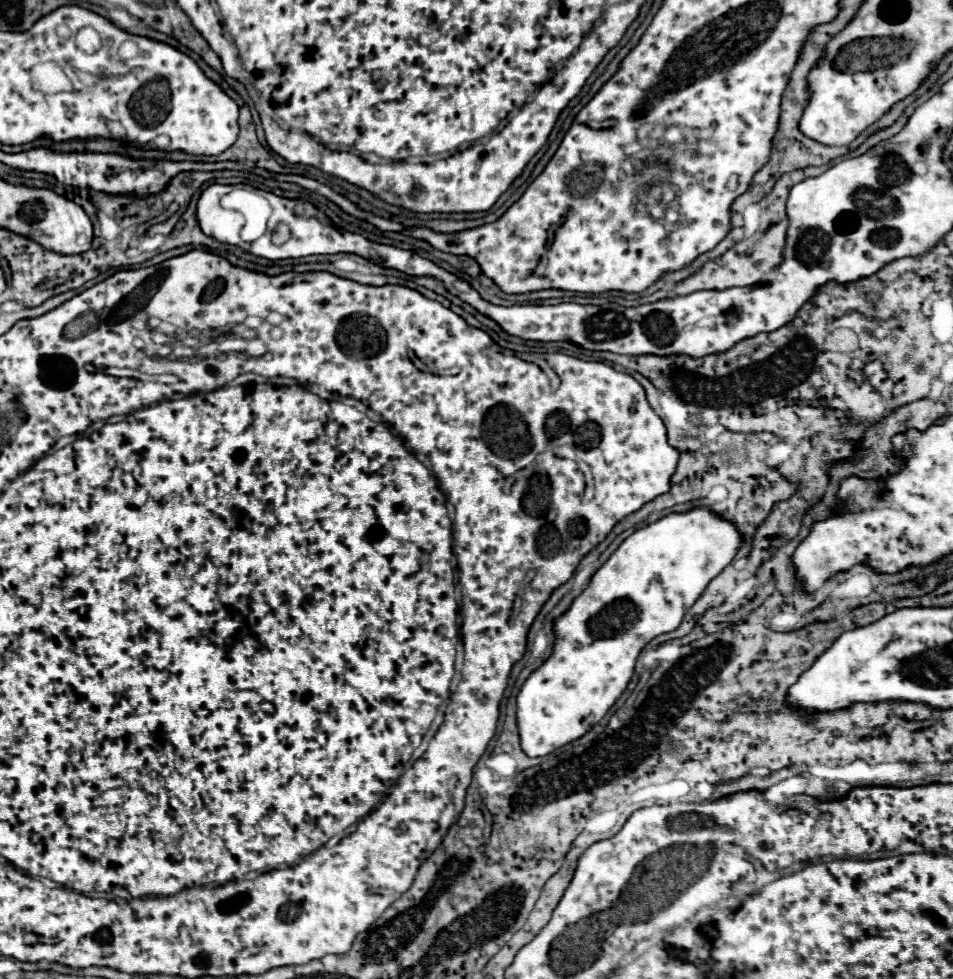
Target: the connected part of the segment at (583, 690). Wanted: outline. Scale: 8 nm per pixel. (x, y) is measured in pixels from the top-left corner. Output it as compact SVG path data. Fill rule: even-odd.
M706 506L672 512L628 536L592 576L588 588L572 602L570 610L556 620L552 656L528 676L516 696L522 750L532 758L546 756L554 748L562 748L590 732L626 690L640 650L658 634L680 626L686 610L698 600L708 582L734 560L740 546L742 534L738 526Z

